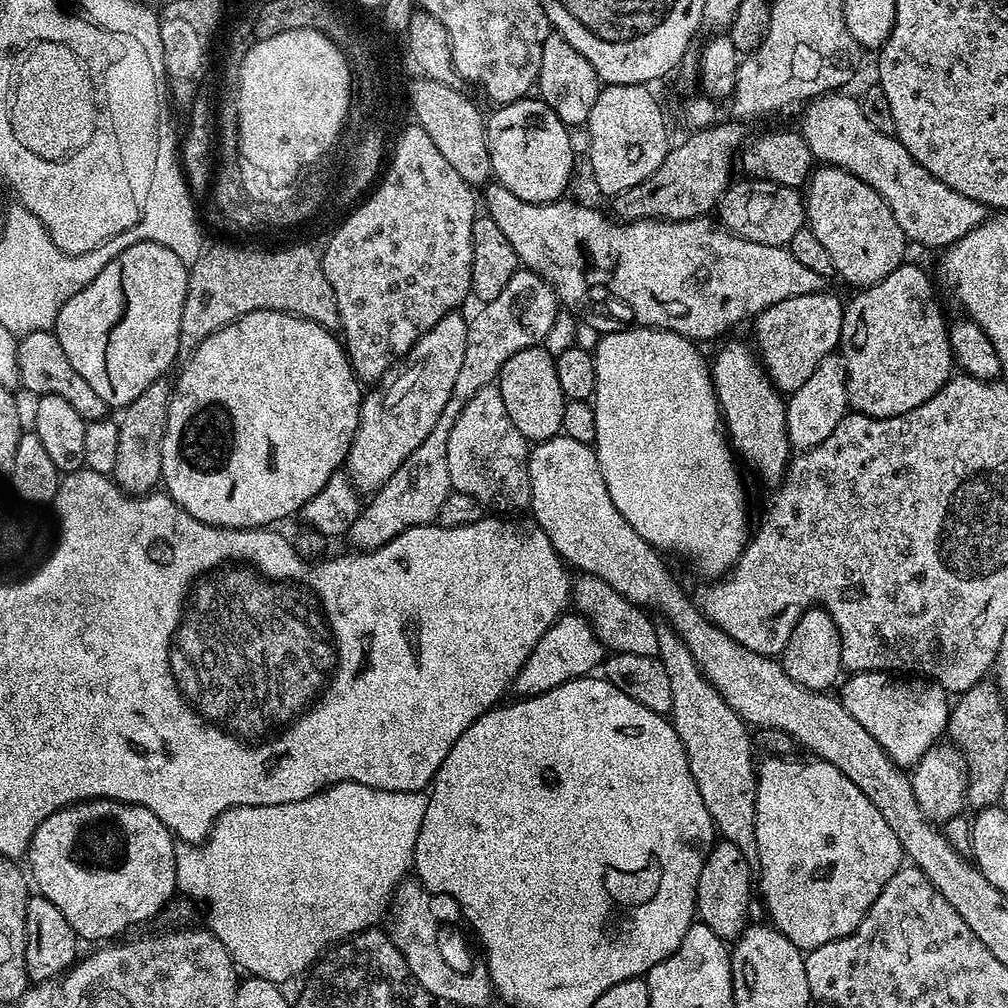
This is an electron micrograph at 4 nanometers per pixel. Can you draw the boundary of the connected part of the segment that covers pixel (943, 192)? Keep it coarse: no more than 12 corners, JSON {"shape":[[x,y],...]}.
{"shape":[[859,99],[803,105],[813,157],[866,182],[905,241],[947,249],[988,219],[938,182]]}

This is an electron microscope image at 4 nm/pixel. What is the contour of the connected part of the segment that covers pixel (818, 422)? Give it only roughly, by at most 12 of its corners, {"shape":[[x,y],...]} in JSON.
{"shape":[[822,358],[790,393],[793,449],[826,442],[850,411],[843,358]]}

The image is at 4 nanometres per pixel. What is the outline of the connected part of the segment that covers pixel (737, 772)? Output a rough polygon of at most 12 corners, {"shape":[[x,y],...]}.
{"shape":[[679,636],[670,719],[716,823],[756,860],[749,725]]}

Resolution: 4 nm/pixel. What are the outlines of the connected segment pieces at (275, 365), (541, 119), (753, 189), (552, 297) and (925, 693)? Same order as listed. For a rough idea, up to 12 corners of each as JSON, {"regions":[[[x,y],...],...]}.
{"regions":[[[254,310],[183,361],[163,491],[198,522],[295,517],[362,385],[318,322]],[[539,98],[486,120],[495,183],[551,204],[572,180],[569,125]],[[755,178],[728,185],[718,220],[783,248],[806,224],[797,189]],[[517,270],[468,320],[438,423],[346,533],[380,548],[431,524],[453,491],[446,442],[518,350],[545,343],[556,289]],[[858,672],[841,704],[900,767],[947,731],[936,681]]]}

